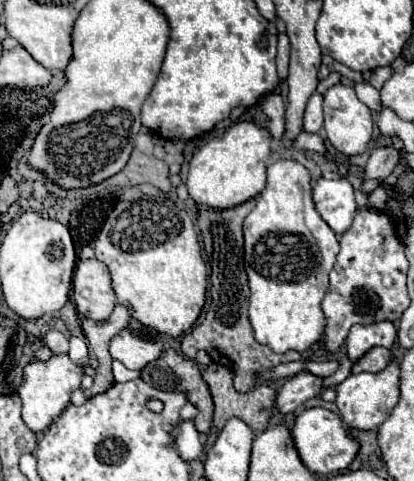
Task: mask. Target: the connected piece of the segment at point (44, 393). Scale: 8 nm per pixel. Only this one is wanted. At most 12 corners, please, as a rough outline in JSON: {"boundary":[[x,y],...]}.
{"boundary":[[66,354],[32,360],[18,388],[22,420],[44,432],[84,370]]}

